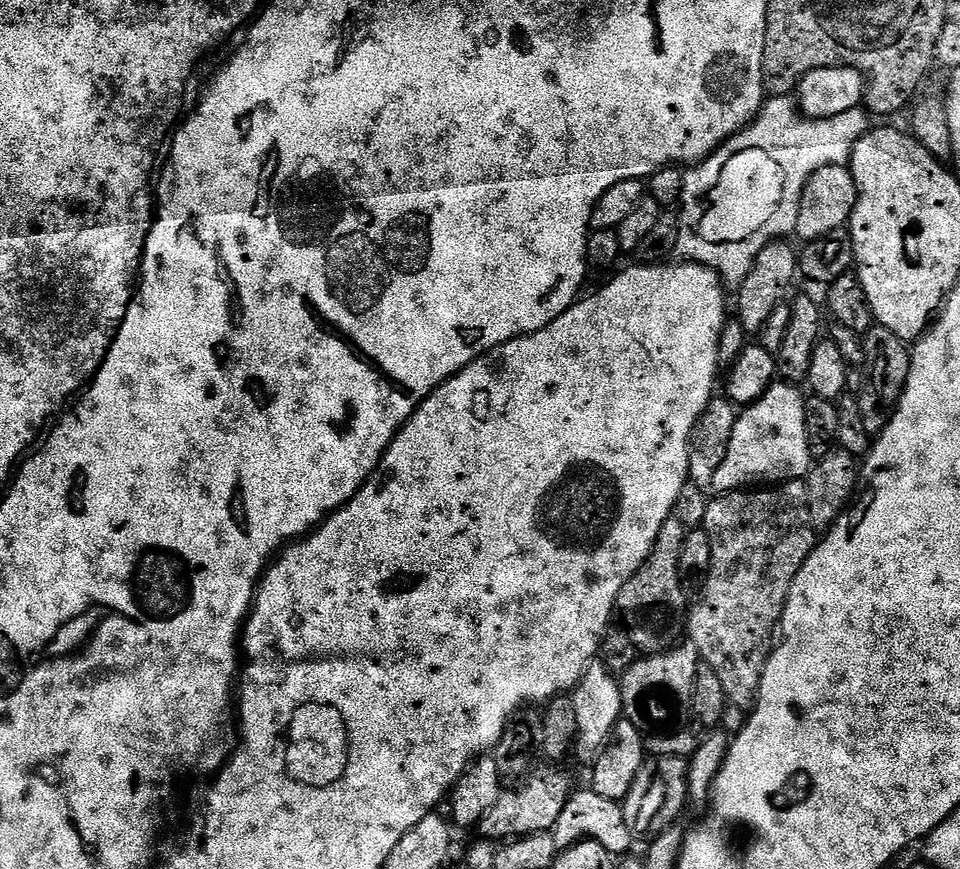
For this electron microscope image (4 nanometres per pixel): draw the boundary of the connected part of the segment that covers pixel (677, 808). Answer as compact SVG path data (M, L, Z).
M656 756L645 759L638 778L634 778L634 786L630 786L630 794L622 802L626 826L630 826L633 837L651 842L664 831L673 827L676 820L690 803L688 794L689 761L680 756Z

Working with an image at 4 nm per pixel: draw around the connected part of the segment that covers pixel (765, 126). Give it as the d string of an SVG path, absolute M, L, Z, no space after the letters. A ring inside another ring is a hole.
M769 95L760 115L748 127L731 136L708 159L684 172L684 198L678 208L680 233L675 255L681 261L714 269L725 285L739 286L767 244L795 233L800 200L804 197L809 178L824 168L847 165L851 161L854 146L869 131L868 120L869 113L863 107L846 110L846 114L838 114L838 118L810 120L791 95ZM776 180L780 183L780 201L777 204Z

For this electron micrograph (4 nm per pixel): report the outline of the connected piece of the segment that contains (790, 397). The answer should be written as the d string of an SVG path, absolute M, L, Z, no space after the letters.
M777 382L761 400L747 405L737 415L726 462L722 462L722 466L718 466L718 474L714 474L713 493L738 492L763 484L787 484L789 480L807 477L814 467L814 444L808 435L805 397L800 396L800 391L799 387L787 382Z

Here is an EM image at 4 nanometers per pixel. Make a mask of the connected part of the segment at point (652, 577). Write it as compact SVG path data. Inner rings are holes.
M673 518L666 521L648 560L634 574L634 578L622 586L616 599L619 619L620 616L624 619L623 631L632 639L637 653L644 656L669 652L681 643L685 635L690 611L690 599L683 592L684 580L680 577L685 535L686 529L680 520Z

